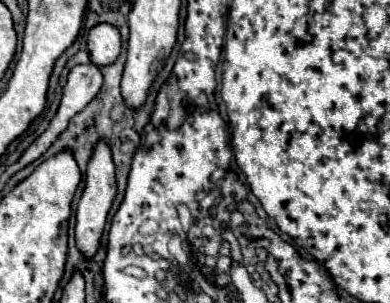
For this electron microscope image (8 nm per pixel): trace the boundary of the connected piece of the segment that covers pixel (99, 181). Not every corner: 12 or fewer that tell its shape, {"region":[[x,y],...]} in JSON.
{"region":[[96,145],[76,209],[84,259],[100,247],[116,195],[108,145]]}

